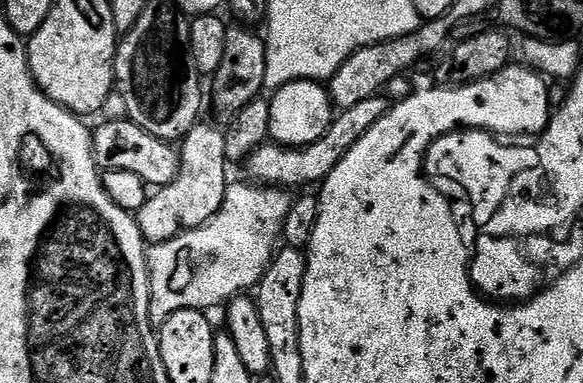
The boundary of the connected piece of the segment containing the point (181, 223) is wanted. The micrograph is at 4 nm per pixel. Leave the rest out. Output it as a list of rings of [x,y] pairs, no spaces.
[[[197,123],[185,133],[178,145],[180,154],[180,170],[169,185],[161,185],[149,196],[143,207],[135,214],[145,242],[157,245],[169,241],[188,229],[206,223],[220,210],[224,196],[228,194],[230,178],[224,170],[224,135],[212,125]]]

